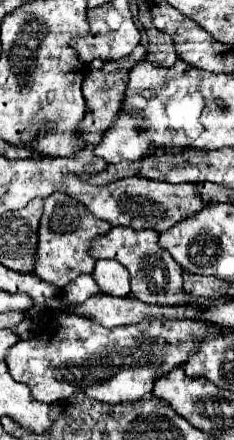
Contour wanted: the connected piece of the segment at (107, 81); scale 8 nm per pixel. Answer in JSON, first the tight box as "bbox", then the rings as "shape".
{"bbox":[81,45,147,147],"shape":[[[137,45],[135,51],[123,59],[115,59],[115,61],[107,61],[101,69],[93,69],[87,73],[85,81],[83,81],[83,97],[87,101],[87,115],[85,115],[85,123],[81,123],[81,131],[85,135],[85,141],[89,147],[95,147],[103,133],[113,125],[115,113],[119,111],[121,105],[121,97],[125,91],[125,83],[127,83],[127,73],[147,57],[147,47],[145,45]]]}

